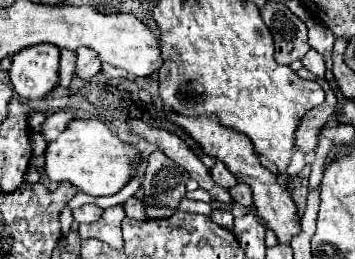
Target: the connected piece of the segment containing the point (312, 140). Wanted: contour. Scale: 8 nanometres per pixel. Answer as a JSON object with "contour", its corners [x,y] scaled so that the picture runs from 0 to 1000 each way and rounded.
{"contour":[[[921,344],[915,398],[899,405],[899,413],[887,413],[887,421],[876,421],[876,429],[854,452],[854,467],[842,475],[842,498],[837,498],[837,514],[831,514],[831,560],[837,560],[848,583],[870,591],[870,583],[887,575],[893,529],[899,529],[904,498],[921,483],[927,452],[944,436],[944,413],[949,413],[949,382],[944,382],[938,351]]]}

